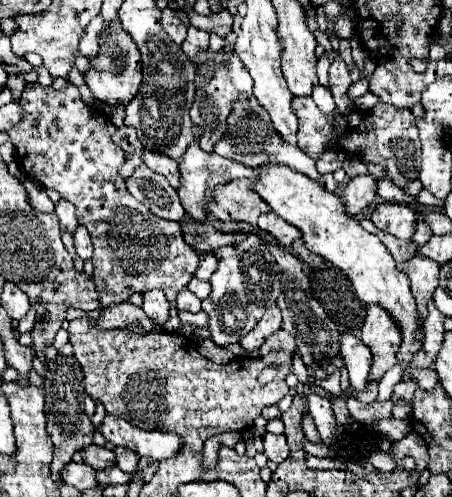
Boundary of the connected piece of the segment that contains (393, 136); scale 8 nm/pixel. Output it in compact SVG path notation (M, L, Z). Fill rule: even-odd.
M310 96L306 98L294 98L292 110L298 118L298 148L308 152L314 160L320 152L326 150L326 142L336 142L344 152L360 156L362 162L374 162L386 168L390 180L396 186L404 186L406 182L418 178L418 164L420 164L420 138L418 138L418 126L412 110L406 108L394 108L390 104L378 102L368 112L356 112L345 116L336 111L336 118L328 120L314 100Z

